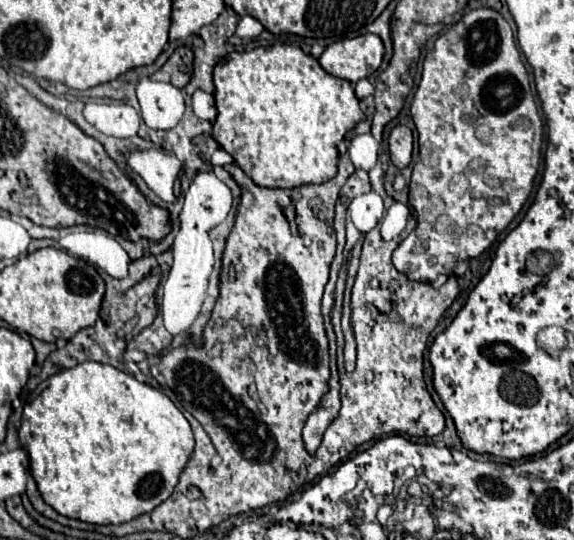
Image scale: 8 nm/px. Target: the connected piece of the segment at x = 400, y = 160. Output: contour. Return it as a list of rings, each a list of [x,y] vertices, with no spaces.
[[[396,126],[390,132],[390,158],[394,162],[394,166],[398,168],[406,168],[412,160],[412,132],[408,126]]]

